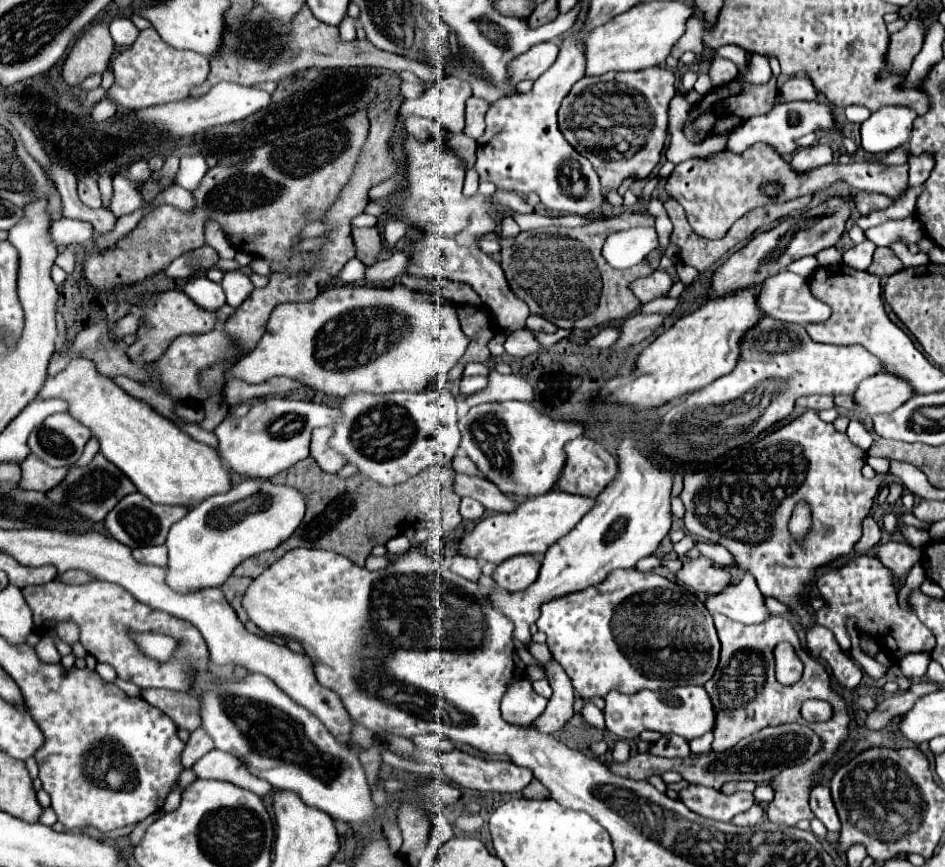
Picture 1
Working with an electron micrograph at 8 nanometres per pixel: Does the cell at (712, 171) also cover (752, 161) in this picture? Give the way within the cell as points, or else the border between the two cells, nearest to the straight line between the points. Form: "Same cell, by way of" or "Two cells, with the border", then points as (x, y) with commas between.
Same cell, by way of (737, 173)

